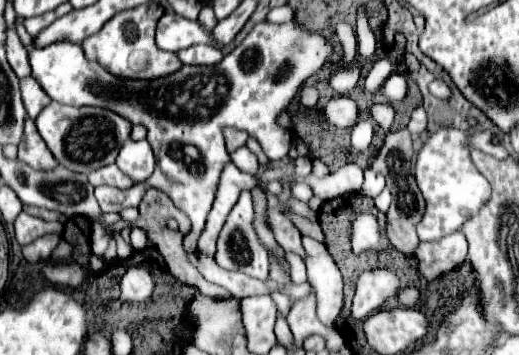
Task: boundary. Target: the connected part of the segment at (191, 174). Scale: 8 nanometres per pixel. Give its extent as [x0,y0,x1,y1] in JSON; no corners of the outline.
[29,20,335,248]

